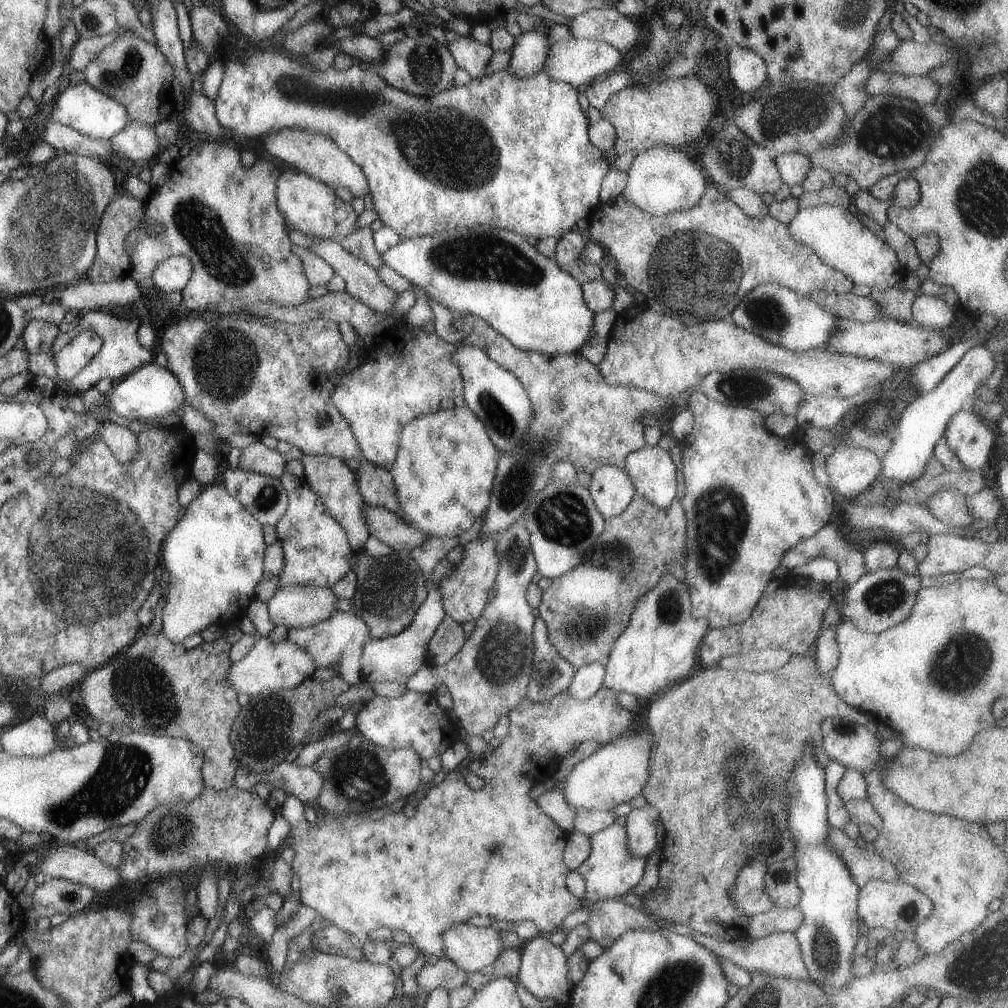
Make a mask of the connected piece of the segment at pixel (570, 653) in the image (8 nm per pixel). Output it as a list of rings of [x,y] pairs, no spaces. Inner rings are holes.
[[[637,494],[625,512],[605,520],[604,531],[592,549],[584,554],[582,562],[552,580],[543,592],[537,611],[539,618],[546,624],[550,644],[563,660],[577,670],[592,663],[602,666],[608,664],[612,648],[628,626],[639,601],[656,586],[662,572],[669,570],[666,564],[676,561],[678,554],[686,553],[687,522],[684,514],[678,499],[660,510]]]

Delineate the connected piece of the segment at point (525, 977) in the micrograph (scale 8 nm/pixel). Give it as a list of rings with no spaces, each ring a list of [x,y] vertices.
[[[546,934],[536,936],[521,946],[520,965],[515,980],[518,980],[536,999],[555,998],[558,1007],[565,1007],[573,984],[568,980],[568,960],[558,946],[554,946]]]

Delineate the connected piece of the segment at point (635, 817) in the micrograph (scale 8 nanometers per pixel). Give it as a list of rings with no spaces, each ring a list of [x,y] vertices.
[[[646,804],[643,808],[633,809],[627,816],[625,830],[626,846],[630,856],[647,858],[658,847],[656,823],[659,811]]]

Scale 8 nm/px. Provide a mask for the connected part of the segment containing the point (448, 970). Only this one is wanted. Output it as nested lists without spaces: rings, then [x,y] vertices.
[[[441,959],[436,964],[424,964],[416,975],[416,983],[420,992],[438,988],[453,990],[465,986],[466,974],[452,960]]]

